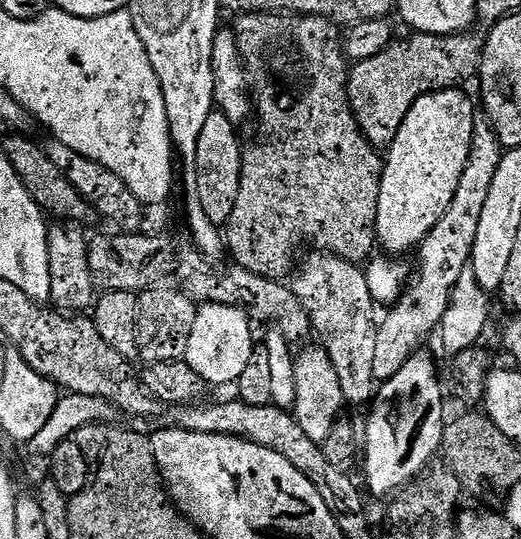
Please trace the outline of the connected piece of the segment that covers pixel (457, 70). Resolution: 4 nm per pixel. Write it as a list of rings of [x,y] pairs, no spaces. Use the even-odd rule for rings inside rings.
[[[475,32],[461,34],[417,34],[392,41],[377,56],[361,60],[347,75],[347,99],[368,142],[376,148],[390,147],[409,108],[421,96],[462,87],[479,73],[484,39]]]

